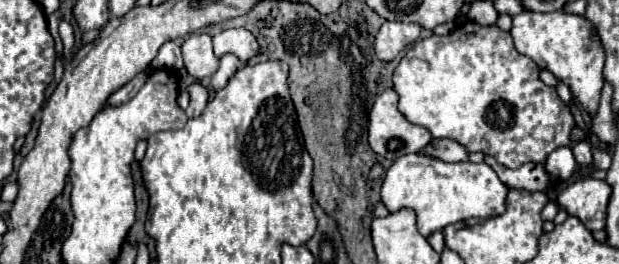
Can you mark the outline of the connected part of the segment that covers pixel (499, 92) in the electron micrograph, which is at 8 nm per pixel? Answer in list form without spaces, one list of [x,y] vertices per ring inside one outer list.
[[[465,22],[447,36],[429,36],[417,40],[401,58],[393,72],[393,90],[399,94],[399,112],[413,124],[425,126],[433,138],[455,138],[469,152],[495,156],[499,164],[517,168],[525,162],[543,164],[547,154],[559,146],[573,146],[569,132],[575,124],[569,108],[559,100],[555,88],[549,88],[539,78],[539,66],[519,54],[511,34],[497,24],[481,26]]]

